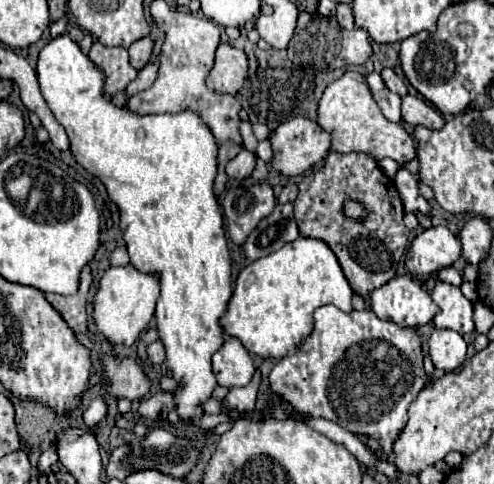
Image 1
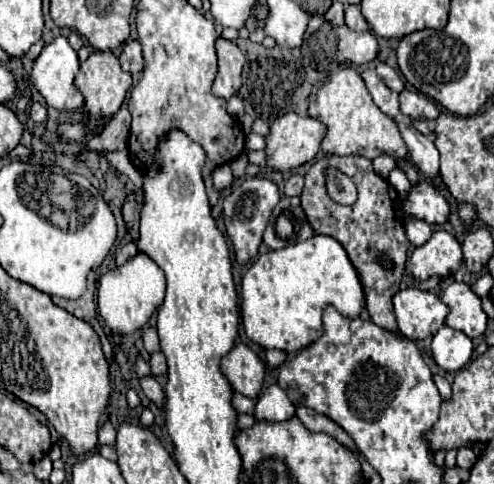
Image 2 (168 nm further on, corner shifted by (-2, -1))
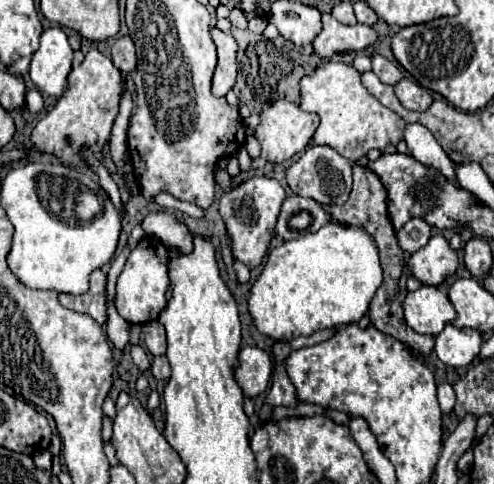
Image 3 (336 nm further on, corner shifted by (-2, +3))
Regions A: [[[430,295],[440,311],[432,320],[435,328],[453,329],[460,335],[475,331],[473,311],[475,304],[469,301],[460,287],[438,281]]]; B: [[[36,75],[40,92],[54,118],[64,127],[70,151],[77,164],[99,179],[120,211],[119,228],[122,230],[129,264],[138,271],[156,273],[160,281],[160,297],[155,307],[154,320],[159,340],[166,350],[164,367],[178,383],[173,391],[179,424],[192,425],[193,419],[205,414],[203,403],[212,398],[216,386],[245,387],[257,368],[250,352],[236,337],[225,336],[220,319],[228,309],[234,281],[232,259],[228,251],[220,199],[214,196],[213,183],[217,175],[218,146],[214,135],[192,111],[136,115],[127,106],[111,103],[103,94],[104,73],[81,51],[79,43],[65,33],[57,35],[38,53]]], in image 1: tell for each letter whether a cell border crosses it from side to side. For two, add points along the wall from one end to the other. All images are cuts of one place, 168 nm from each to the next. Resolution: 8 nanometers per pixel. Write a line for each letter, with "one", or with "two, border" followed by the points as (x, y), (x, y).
A: one
B: two, border (225, 336), (221, 345), (210, 358), (213, 375), (218, 385)

